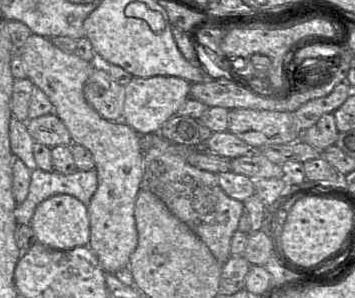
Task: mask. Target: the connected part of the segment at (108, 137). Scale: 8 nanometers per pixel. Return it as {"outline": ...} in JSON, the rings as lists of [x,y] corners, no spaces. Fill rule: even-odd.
{"outline":[[[32,33],[24,45],[16,50],[24,65],[27,78],[41,89],[54,106],[54,112],[68,129],[71,142],[87,148],[95,162],[98,186],[88,205],[90,235],[88,247],[95,253],[105,273],[115,274],[128,267],[130,255],[138,244],[138,232],[134,217],[135,202],[141,189],[143,178],[143,151],[140,134],[124,121],[104,119],[85,99],[84,84],[93,73],[95,64],[74,53],[67,53],[56,47],[50,39]]]}

